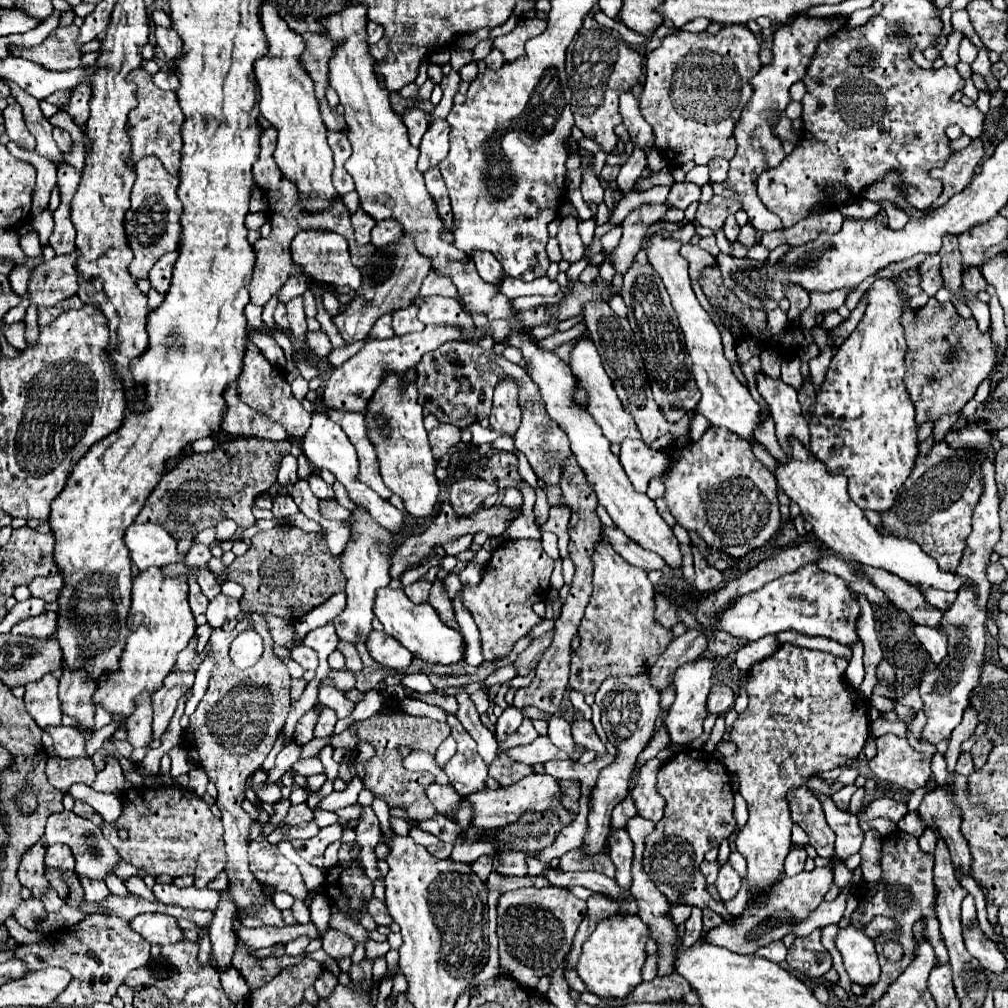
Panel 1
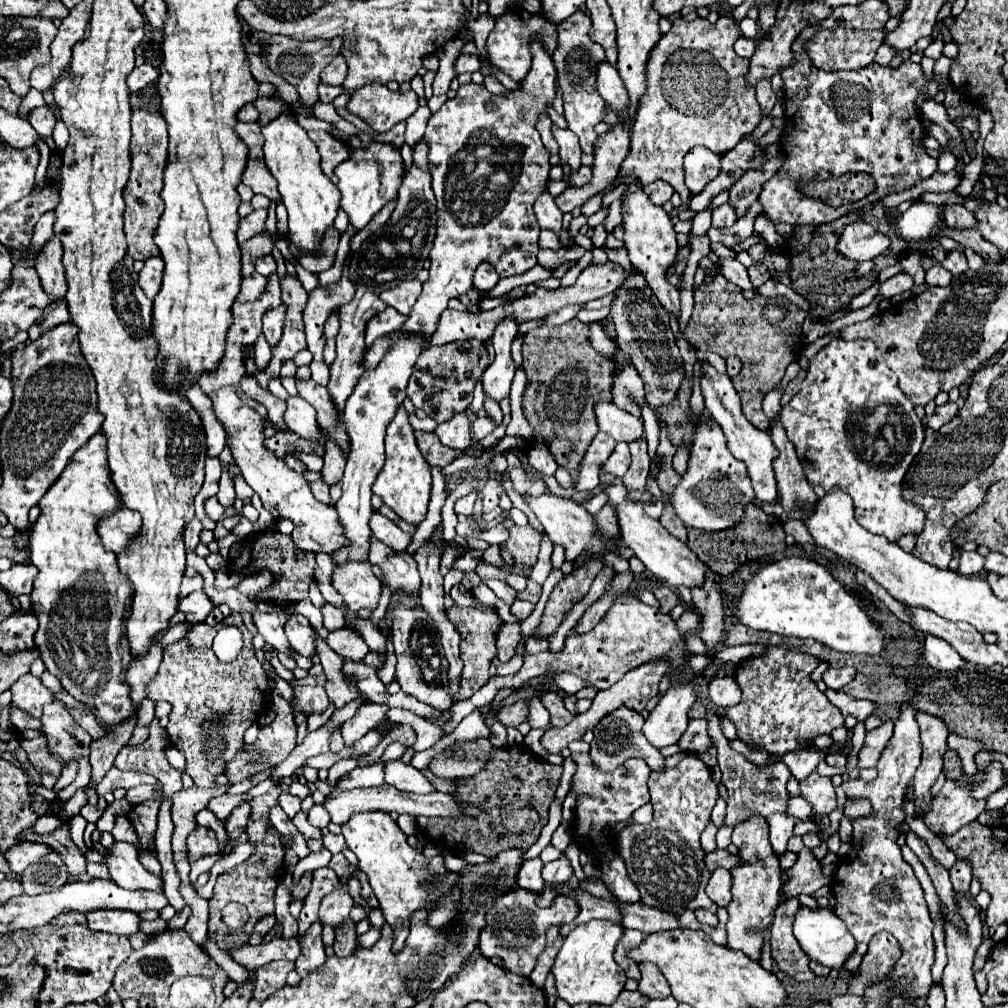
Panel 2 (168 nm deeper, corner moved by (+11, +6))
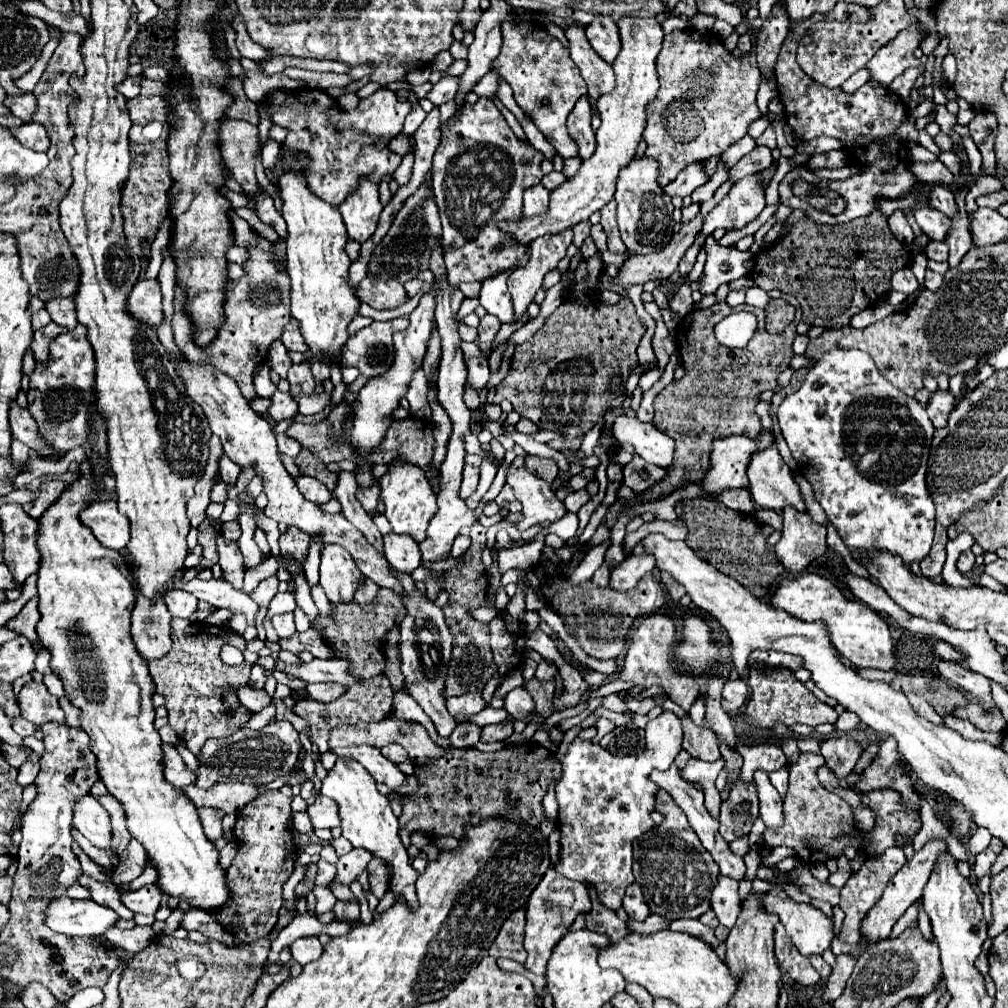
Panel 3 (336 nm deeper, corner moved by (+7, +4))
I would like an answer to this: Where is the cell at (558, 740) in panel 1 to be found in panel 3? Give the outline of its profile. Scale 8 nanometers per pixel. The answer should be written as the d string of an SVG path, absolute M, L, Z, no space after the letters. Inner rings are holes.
M517 687L505 695L505 709L517 719L525 719L529 713L535 711L535 703L523 687Z

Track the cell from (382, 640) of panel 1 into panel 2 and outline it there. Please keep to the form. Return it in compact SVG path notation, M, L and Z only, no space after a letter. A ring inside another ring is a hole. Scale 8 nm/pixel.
M343 627L339 631L329 633L327 643L337 655L341 655L343 659L351 659L351 661L361 661L369 653L365 639L349 627Z

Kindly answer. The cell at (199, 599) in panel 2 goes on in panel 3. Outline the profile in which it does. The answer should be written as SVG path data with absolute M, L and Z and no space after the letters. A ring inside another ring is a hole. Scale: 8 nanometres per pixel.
M171 589L171 593L165 593L163 599L173 617L187 619L197 609L197 597L191 593L185 593L185 591Z

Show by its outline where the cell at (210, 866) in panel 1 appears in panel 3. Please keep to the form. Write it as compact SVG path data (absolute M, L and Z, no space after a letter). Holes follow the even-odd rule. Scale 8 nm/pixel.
M215 807L199 809L199 817L201 817L203 829L205 829L205 835L209 837L209 841L217 841L223 835L223 829L221 829L223 815L225 813L221 809L215 809Z

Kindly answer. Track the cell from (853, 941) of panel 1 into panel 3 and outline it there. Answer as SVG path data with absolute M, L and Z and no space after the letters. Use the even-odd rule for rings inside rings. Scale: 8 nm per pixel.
M763 893L757 897L761 899L767 913L779 917L783 927L787 929L787 935L793 939L793 945L805 957L821 955L825 949L831 947L831 939L835 937L833 919L827 917L823 911L805 903L775 897L773 893Z

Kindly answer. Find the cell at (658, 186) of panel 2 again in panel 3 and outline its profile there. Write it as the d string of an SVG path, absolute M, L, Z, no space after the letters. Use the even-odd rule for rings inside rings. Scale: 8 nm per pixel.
M693 163L693 165L689 165L689 167L685 167L685 169L679 173L679 177L677 177L673 183L669 183L667 187L663 187L663 189L665 189L665 193L667 193L669 197L687 197L687 195L691 195L697 187L705 185L707 181L709 181L709 177L707 177L707 173L705 173L705 169L703 169L703 163Z

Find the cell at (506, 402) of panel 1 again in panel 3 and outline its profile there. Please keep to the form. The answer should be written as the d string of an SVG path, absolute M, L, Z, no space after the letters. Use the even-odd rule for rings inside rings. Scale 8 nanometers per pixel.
M565 229L565 233L555 233L553 237L537 237L529 245L531 249L529 261L519 269L515 269L507 279L517 321L527 311L535 293L541 289L545 273L557 267L557 263L565 257L565 251L571 243L573 243L573 229Z

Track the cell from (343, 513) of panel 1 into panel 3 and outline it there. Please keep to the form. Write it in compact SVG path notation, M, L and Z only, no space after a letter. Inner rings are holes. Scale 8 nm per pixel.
M305 475L295 477L295 479L297 479L297 489L299 489L301 495L307 497L309 501L321 505L321 503L327 503L327 501L331 499L329 489L327 489L325 485L321 485L321 481L317 481L317 479L313 479L313 477L305 477Z

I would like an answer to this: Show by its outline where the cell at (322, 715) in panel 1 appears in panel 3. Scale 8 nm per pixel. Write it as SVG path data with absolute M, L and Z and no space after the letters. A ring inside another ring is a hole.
M311 683L305 689L311 695L311 699L323 701L323 703L333 701L333 699L341 697L347 691L347 687L345 685L339 685L339 683Z

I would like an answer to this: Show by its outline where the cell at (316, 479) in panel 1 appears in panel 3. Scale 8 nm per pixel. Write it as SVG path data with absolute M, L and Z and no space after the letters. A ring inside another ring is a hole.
M277 433L275 437L277 437L277 443L279 443L279 451L295 459L295 457L297 457L297 453L301 451L301 445L299 445L297 441L289 439L289 435L287 435L287 433Z

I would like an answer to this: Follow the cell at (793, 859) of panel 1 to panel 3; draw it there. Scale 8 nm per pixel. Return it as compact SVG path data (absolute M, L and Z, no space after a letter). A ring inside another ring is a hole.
M755 771L753 781L757 781L759 815L761 815L761 819L771 829L783 827L783 799L777 793L777 789L771 785L769 775L765 771Z

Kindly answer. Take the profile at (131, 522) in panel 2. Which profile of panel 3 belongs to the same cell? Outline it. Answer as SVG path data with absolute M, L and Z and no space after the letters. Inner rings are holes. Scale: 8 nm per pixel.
M95 499L79 513L79 519L109 549L119 551L129 543L129 519L119 513L115 499Z

